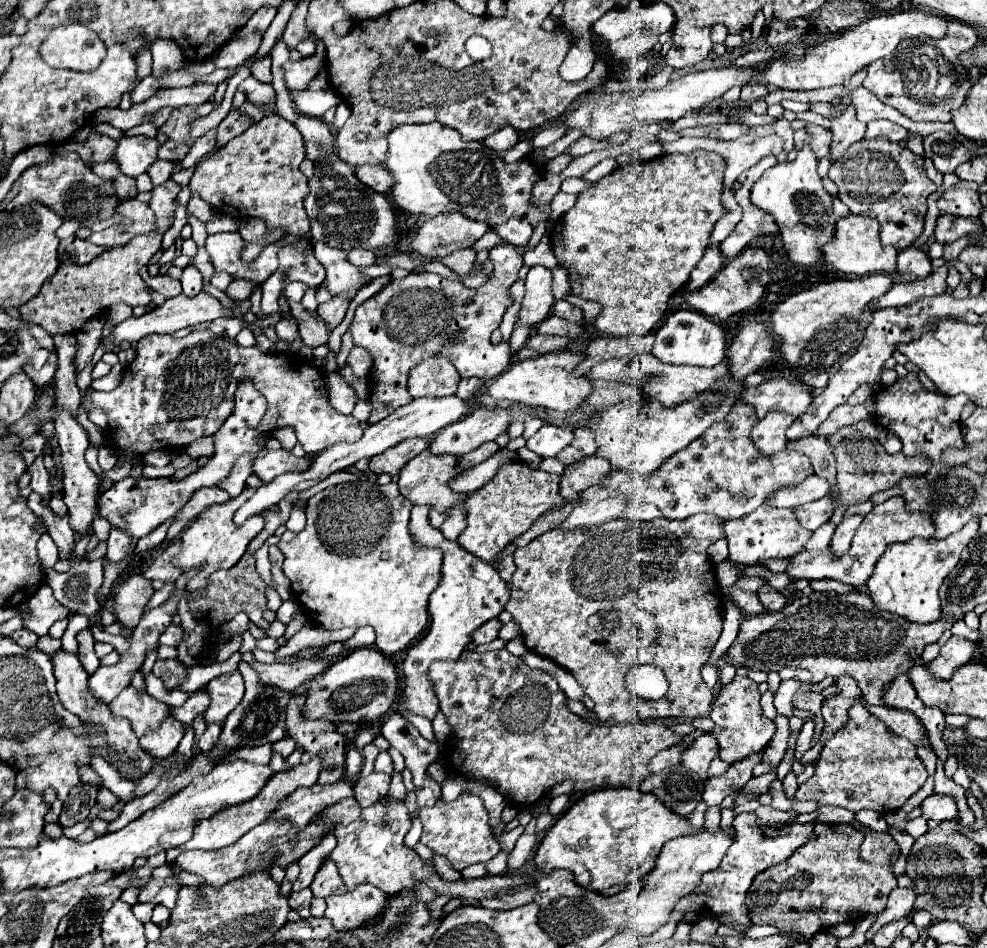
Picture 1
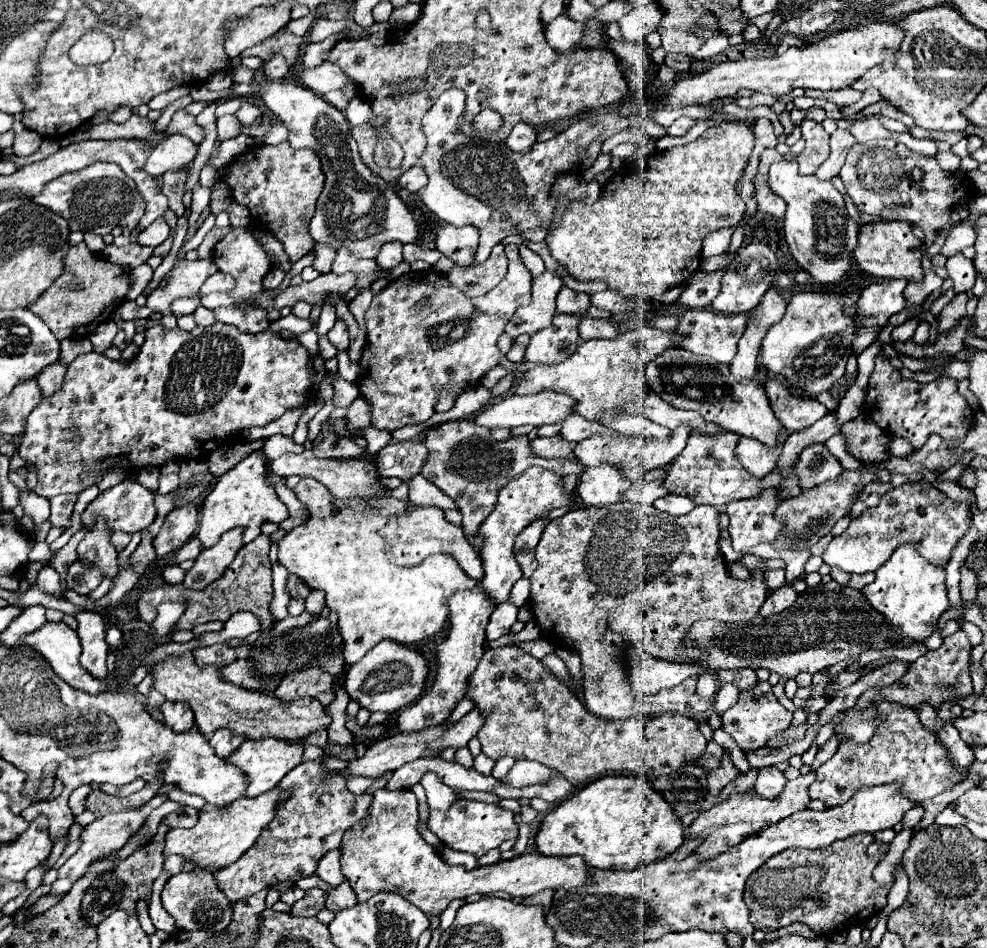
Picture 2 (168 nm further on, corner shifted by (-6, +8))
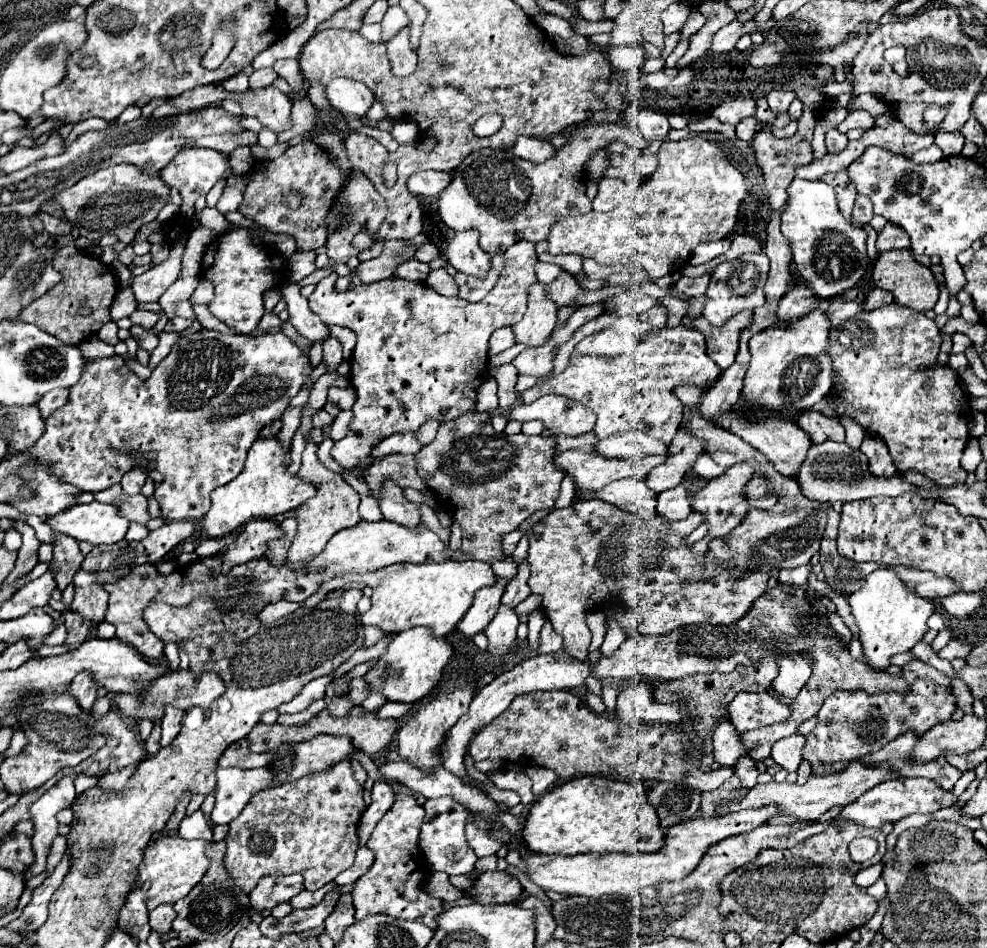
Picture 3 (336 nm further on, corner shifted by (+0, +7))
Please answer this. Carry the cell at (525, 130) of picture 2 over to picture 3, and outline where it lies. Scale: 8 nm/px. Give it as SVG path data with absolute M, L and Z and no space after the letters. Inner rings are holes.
M519 137L513 147L515 157L521 157L533 163L549 161L549 157L553 157L555 151L557 149L547 139L537 139L537 137Z

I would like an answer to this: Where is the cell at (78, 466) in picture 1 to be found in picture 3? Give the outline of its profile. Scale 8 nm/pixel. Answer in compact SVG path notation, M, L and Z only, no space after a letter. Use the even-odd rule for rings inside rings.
M79 571L75 575L75 599L71 603L71 611L77 611L83 621L91 621L99 625L105 619L107 611L107 591L103 585L95 581L95 573Z

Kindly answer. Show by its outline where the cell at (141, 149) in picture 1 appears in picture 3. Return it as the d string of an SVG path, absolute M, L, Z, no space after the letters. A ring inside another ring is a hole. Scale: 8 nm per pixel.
M191 147L181 151L165 169L159 171L161 179L179 189L185 207L181 215L193 217L193 203L199 195L205 195L229 169L229 155L215 149Z

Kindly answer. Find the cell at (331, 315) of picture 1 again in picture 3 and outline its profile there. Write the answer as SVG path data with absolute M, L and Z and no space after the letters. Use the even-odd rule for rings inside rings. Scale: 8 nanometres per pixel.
M329 337L323 343L323 363L325 363L325 371L327 373L333 373L339 367L341 361L343 361L343 357L341 357L341 343L339 343L339 339Z

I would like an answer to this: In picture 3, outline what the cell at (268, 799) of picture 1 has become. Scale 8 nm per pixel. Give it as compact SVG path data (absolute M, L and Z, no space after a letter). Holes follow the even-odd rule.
M165 835L161 839L157 839L155 843L147 845L145 849L145 857L141 859L139 871L137 871L137 879L135 885L143 883L151 883L151 887L145 893L145 903L147 903L147 911L159 907L161 903L169 903L173 905L175 901L183 899L205 875L207 867L209 867L209 859L205 857L205 851L211 843L199 839L199 841L185 841L179 835Z

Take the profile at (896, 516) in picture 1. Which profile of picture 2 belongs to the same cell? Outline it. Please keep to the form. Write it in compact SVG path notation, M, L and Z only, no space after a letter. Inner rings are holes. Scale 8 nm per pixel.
M907 482L881 496L879 506L865 510L859 518L851 520L849 528L833 538L823 552L823 562L837 566L849 574L875 572L889 560L893 550L905 542L919 542L919 552L929 562L941 566L949 562L951 550L957 540L967 532L967 504L947 498L929 482Z

